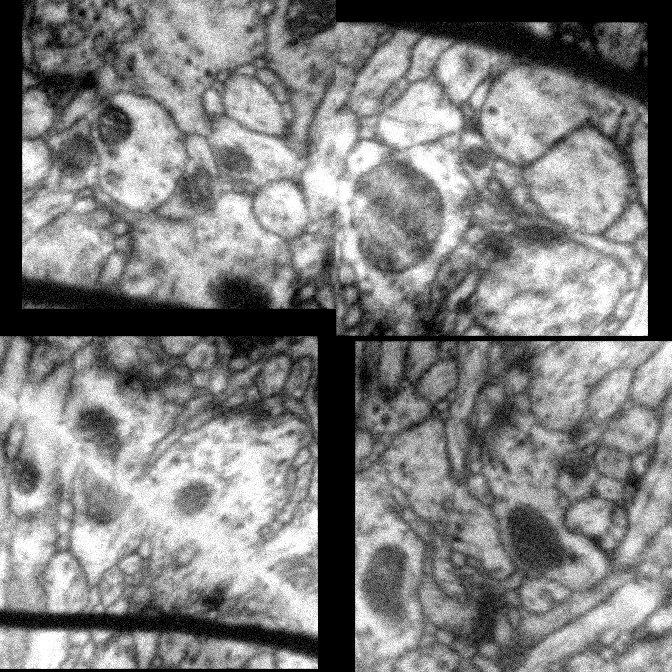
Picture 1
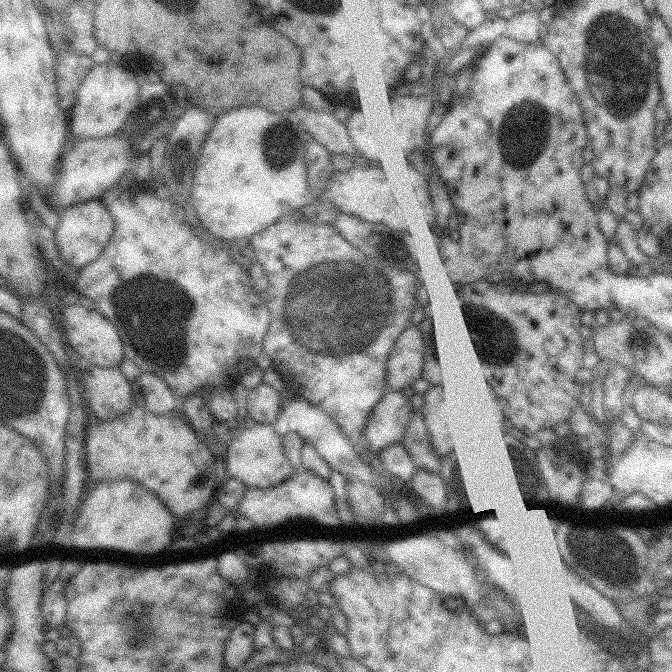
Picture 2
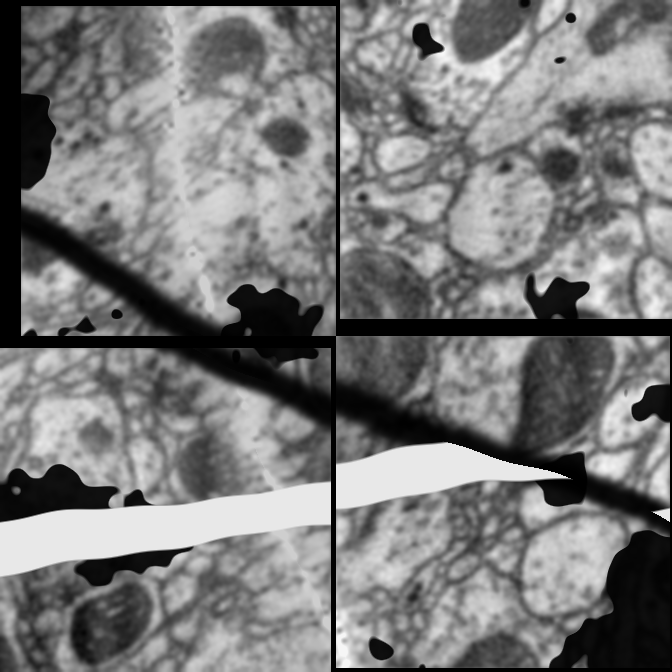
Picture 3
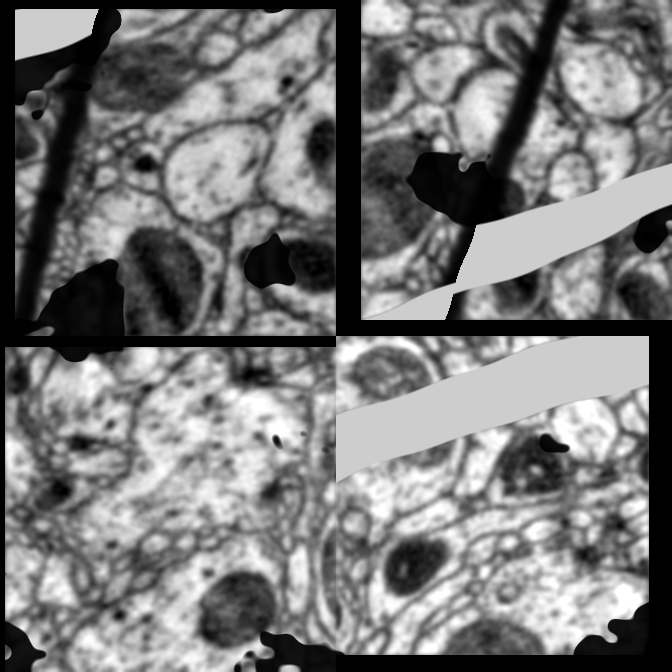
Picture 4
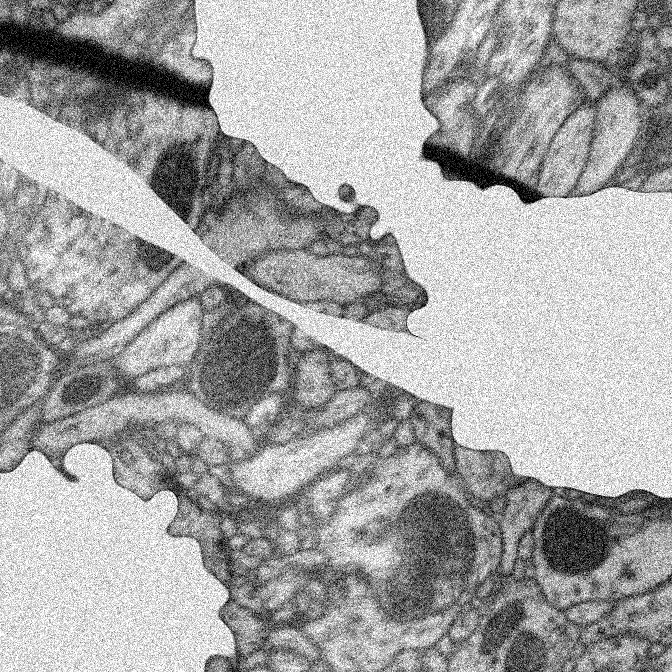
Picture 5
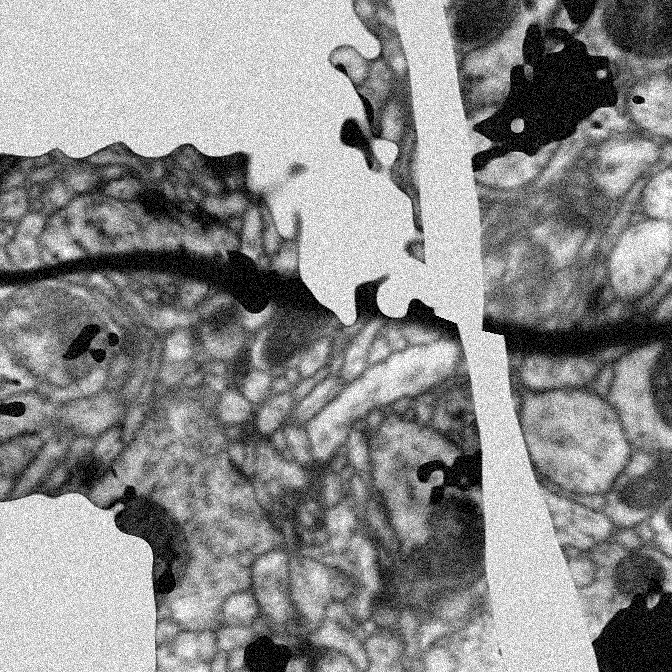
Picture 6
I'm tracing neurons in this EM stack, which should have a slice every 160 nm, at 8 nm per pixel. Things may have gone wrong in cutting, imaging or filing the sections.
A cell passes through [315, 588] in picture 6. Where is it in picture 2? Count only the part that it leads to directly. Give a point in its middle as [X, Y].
[426, 652]

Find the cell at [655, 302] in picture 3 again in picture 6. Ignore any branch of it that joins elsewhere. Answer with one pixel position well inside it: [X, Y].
[666, 195]

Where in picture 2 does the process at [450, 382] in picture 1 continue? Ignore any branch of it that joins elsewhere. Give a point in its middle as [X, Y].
[648, 404]

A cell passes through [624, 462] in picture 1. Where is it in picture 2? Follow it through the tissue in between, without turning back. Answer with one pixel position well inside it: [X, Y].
[416, 442]

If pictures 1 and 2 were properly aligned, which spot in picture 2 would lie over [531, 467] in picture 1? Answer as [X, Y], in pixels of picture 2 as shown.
[556, 471]

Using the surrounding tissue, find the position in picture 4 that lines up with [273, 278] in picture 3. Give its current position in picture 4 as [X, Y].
[243, 541]

